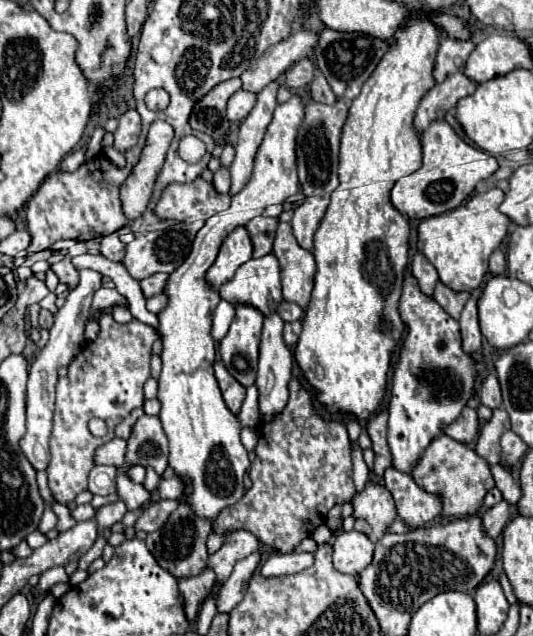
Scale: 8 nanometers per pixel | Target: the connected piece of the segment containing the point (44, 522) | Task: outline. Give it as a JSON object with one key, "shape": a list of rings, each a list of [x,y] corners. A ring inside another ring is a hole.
{"shape":[[[47,505],[45,507],[45,513],[43,513],[43,517],[41,517],[41,521],[39,521],[39,531],[41,533],[49,533],[51,529],[55,529],[55,525],[57,525],[57,515],[51,511],[51,507]]]}

